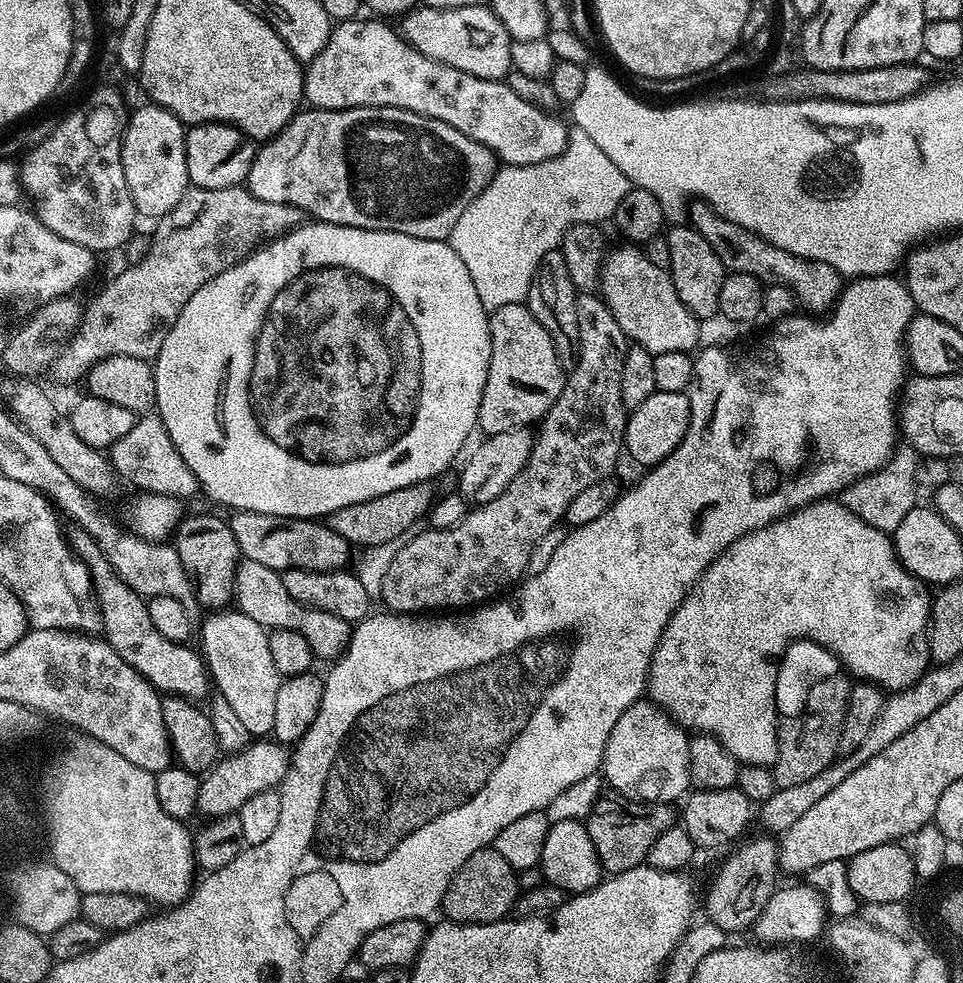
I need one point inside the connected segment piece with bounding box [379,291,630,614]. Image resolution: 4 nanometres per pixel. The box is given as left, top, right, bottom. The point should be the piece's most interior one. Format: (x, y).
(581, 436)

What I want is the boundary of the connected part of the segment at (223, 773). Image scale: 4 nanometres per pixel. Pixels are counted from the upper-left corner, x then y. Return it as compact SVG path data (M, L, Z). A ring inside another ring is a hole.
M272 738L253 739L237 752L227 753L203 773L196 803L199 815L215 818L239 813L246 798L254 798L254 794L279 789L288 773L289 763L289 749Z

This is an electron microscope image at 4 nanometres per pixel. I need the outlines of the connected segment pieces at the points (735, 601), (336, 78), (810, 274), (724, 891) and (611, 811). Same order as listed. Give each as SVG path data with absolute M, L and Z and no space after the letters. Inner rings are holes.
M839 499L815 500L813 504L798 508L788 516L782 517L781 520L775 520L773 524L767 524L764 528L748 532L742 538L738 538L700 575L700 581L693 586L688 597L676 608L676 613L670 618L666 630L654 650L652 665L648 671L646 692L677 724L685 729L695 730L697 733L709 734L720 739L722 744L736 756L741 765L772 766L775 765L778 754L776 669L778 661L787 652L789 644L798 640L814 640L834 652L836 657L840 659L840 663L857 681L878 684L885 690L900 692L903 688L909 688L914 682L918 682L921 674L928 671L930 667L928 654L928 615L930 613L932 613L932 596L929 589L920 577L913 576L905 568L903 562L896 557L889 533L862 522L862 518L858 518L858 514L851 512Z
M357 18L355 20L342 20L333 27L330 38L326 42L326 46L317 54L313 60L307 61L304 68L304 100L313 108L329 108L330 110L342 110L343 108L401 108L402 110L410 110L414 114L422 114L434 118L438 122L446 122L446 126L454 126L454 130L458 130L462 134L466 134L466 138L474 138L474 142L480 142L496 156L497 161L501 165L513 164L514 166L530 166L538 162L546 162L550 158L554 158L558 154L562 154L562 150L568 145L569 125L559 120L559 115L551 112L543 112L541 108L530 106L530 102L526 102L526 98L518 98L518 94L514 94L514 90L510 90L507 82L499 80L487 80L486 78L478 78L474 74L466 74L462 70L454 70L454 66L446 66L439 64L437 60L426 58L426 54L422 54L414 46L410 46L408 41L395 27L392 28L391 23L385 22L380 18L368 18L372 20L364 20L365 18Z
M696 202L693 205L693 208L692 205L690 208L691 227L696 228L698 234L706 238L706 242L710 242L710 250L718 254L718 258L728 272L754 274L754 278L758 278L765 286L775 283L784 284L796 295L797 305L812 314L819 313L819 308L831 309L832 305L840 299L842 277L838 270L834 270L834 266L826 266L826 262L798 258L798 254L790 254L774 246L757 232L746 230L730 222L725 216L718 216L707 204Z
M763 835L757 840L745 839L735 849L737 852L721 866L720 873L713 878L712 886L708 890L708 898L705 902L703 899L702 908L704 904L705 910L708 911L707 919L717 924L726 934L747 933L762 914L762 910L766 910L772 895L776 893L778 887L776 875L781 875L782 872L780 846L771 835Z
M619 794L609 797L609 800L601 798L596 801L586 823L601 869L615 874L641 867L647 861L650 846L654 846L658 834L677 823L678 812L671 804L643 804L641 800L625 800Z

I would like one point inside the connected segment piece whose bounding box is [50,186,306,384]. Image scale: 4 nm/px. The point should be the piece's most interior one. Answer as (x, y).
(210, 231)

